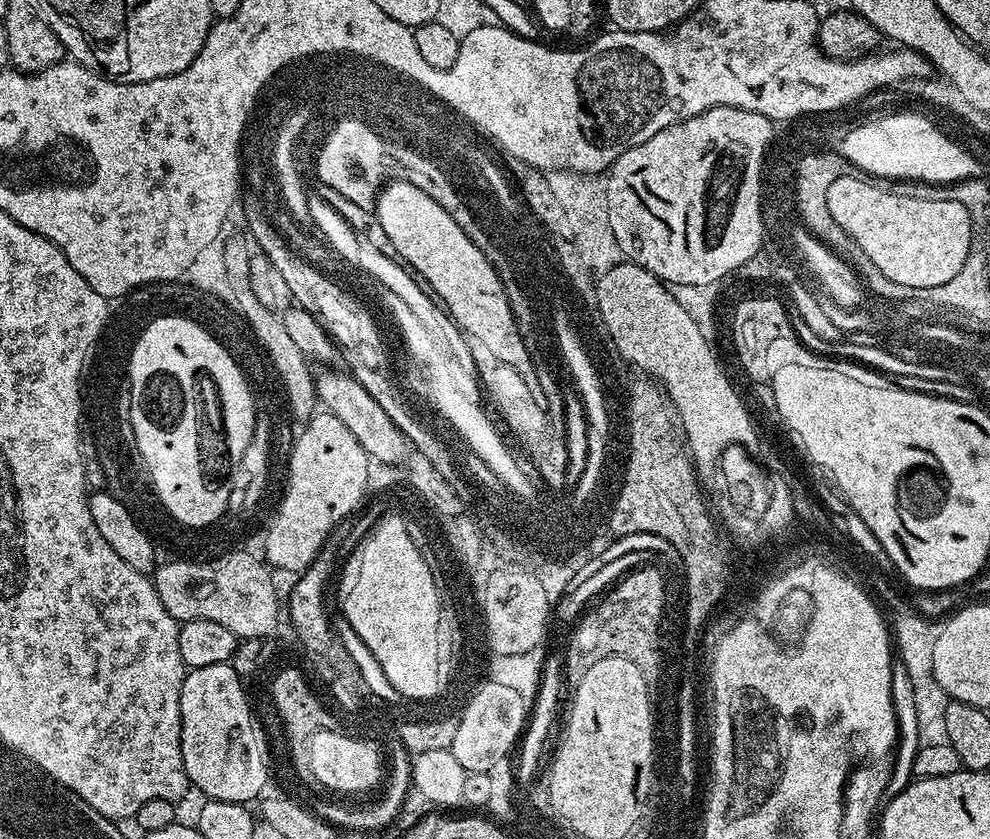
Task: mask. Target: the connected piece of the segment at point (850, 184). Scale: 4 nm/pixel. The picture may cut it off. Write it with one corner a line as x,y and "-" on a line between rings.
855,174
842,176
830,184
826,202
836,223
891,281
908,287
943,286
950,282
950,278
954,278
954,274
962,270
962,262
966,262
966,254
970,250
974,221
966,206
962,206
962,202
925,202
915,198
902,198
887,187
879,188
876,185
879,183
867,184
866,181
868,180

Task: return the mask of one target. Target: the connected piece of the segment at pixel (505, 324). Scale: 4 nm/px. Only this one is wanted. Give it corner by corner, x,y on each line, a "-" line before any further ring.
393,180
384,186
376,200
374,213
380,225
394,244
398,257
413,273
417,272
434,291
440,295
442,303
448,307
447,315
456,321
456,327
461,333
469,332
486,351
492,355
491,359
500,365
511,368
522,380
524,390
529,394
543,394
539,384
537,367
532,363
531,354
527,352
516,325
515,314
512,312
511,302
507,298
506,290
500,281
490,261
484,257
482,250
474,246
472,239
430,198
430,194
422,194
416,184
407,184
404,180

